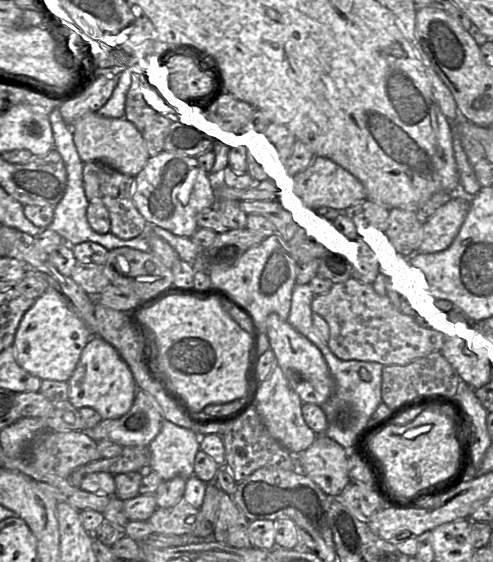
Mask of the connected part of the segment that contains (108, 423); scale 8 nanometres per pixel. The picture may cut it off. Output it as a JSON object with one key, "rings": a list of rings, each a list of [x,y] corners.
{"rings":[[[138,389],[125,415],[118,419],[103,419],[86,433],[96,442],[108,440],[122,447],[148,447],[160,432],[163,420],[152,398]]]}

